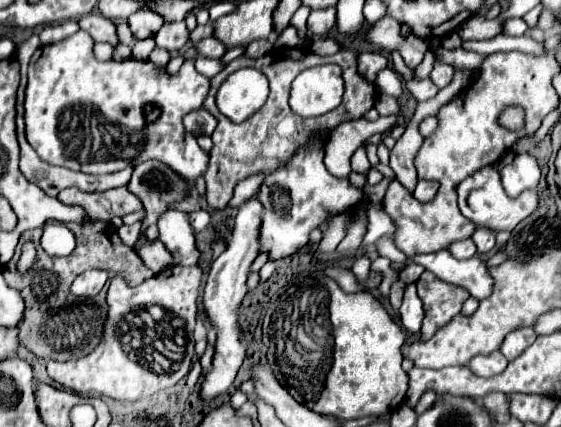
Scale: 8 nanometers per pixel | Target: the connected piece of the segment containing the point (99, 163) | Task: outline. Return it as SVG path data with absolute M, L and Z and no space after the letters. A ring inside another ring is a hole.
M77 31L59 43L39 47L37 55L31 59L29 85L25 91L25 133L37 155L49 165L61 165L89 175L115 173L149 159L165 161L171 169L191 181L203 175L209 155L183 127L183 117L195 109L201 109L211 87L209 77L195 69L195 59L187 59L179 73L169 75L167 69L133 57L125 61L97 61L93 45L95 41L89 33ZM147 105L155 109L155 119L147 115Z

